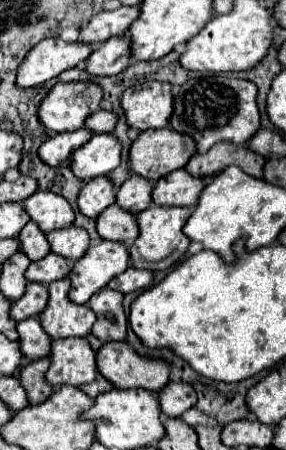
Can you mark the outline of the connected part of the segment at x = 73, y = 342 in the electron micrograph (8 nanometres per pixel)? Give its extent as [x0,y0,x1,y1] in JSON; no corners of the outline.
[46,337,96,387]

